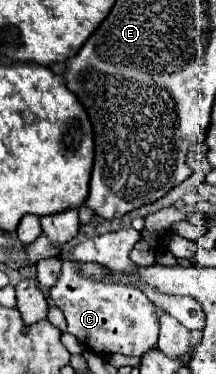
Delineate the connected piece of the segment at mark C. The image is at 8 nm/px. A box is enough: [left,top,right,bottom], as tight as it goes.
[50,260,160,356]

